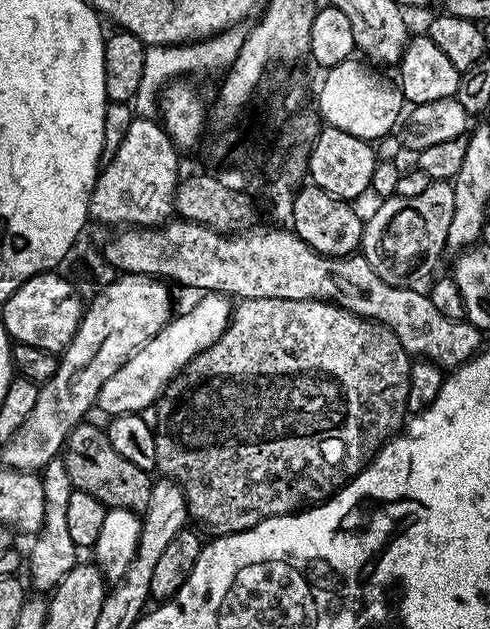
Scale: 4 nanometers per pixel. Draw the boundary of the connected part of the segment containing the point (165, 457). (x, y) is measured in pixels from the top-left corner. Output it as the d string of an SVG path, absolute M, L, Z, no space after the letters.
M252 298L251 300L238 300L233 305L230 313L230 321L224 330L224 334L220 334L220 338L216 338L216 342L212 346L208 346L208 350L204 350L200 354L196 354L196 358L192 358L192 362L188 362L182 372L171 380L162 395L158 397L156 411L152 416L154 429L154 437L156 438L156 469L165 479L175 480L182 487L182 493L186 499L186 510L189 519L193 521L199 529L207 528L211 533L211 537L231 536L237 532L248 530L252 526L256 526L262 520L267 520L273 516L289 516L295 512L301 512L319 502L325 502L334 495L335 492L341 490L345 484L349 484L371 460L374 455L379 452L389 440L397 436L400 429L405 425L408 419L408 382L410 381L410 366L412 357L409 352L404 350L404 346L400 346L400 338L396 338L396 334L392 334L392 330L388 330L384 325L378 323L377 320L369 320L363 316L358 316L354 312L350 312L346 308L341 308L336 302L329 300L285 300L284 298Z

